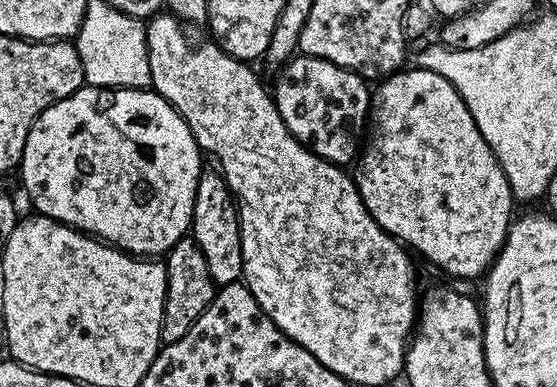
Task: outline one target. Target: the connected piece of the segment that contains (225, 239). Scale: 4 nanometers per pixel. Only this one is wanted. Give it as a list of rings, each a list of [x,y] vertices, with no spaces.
[[[201,172],[198,191],[194,195],[194,211],[190,236],[202,247],[206,267],[210,267],[212,281],[217,287],[241,280],[243,271],[242,243],[240,242],[237,201],[219,172]]]

